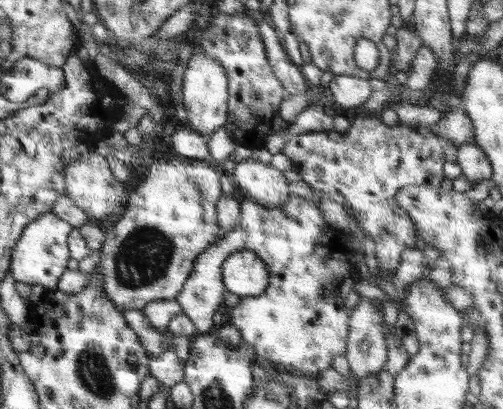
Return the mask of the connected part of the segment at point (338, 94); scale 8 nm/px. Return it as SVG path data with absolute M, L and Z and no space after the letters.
M338 75L332 79L326 91L329 102L337 102L353 112L370 98L373 89L368 80Z

